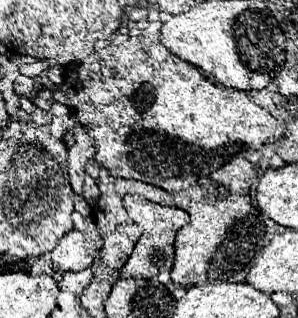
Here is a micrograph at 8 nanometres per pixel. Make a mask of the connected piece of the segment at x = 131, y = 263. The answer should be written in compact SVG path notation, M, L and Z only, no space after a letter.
M124 197L124 209L126 215L142 229L142 235L124 267L124 275L132 275L136 279L152 279L162 269L172 267L174 259L174 233L180 229L180 225L188 223L188 213L176 207L162 207L158 203L150 203L140 197Z

